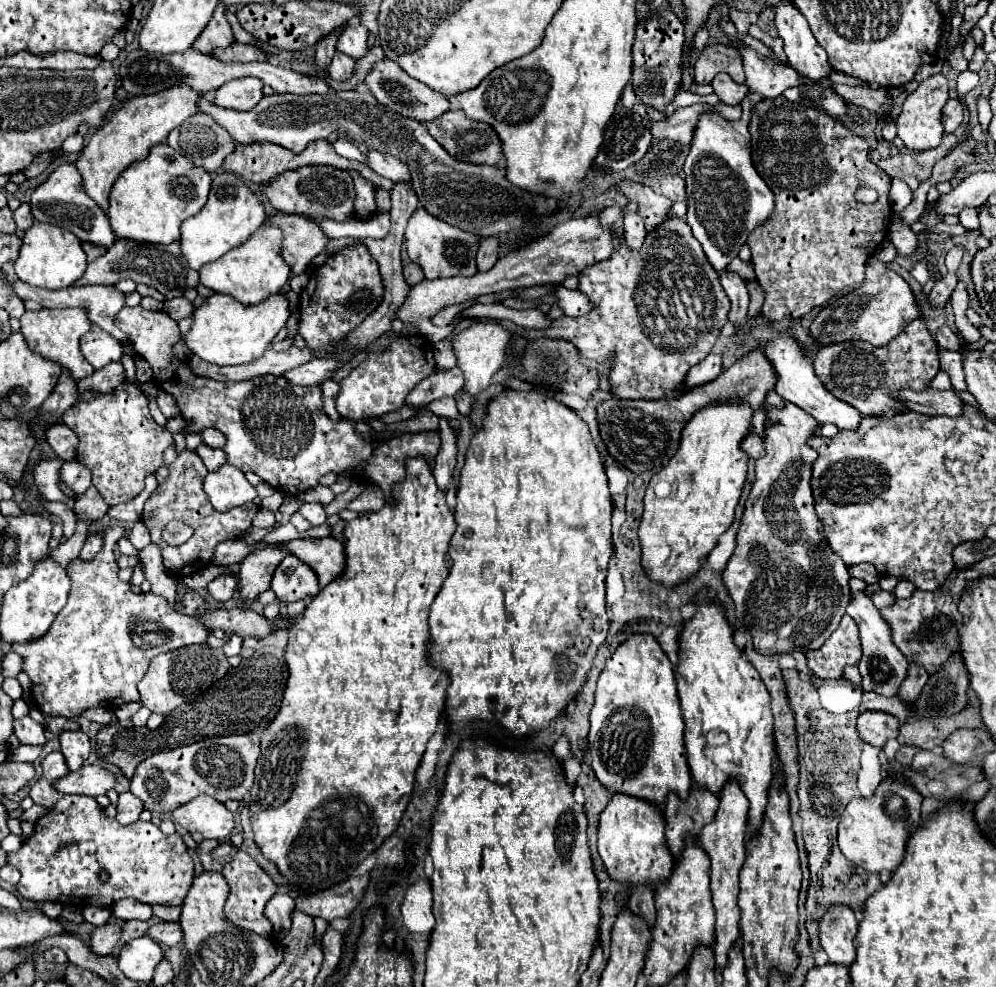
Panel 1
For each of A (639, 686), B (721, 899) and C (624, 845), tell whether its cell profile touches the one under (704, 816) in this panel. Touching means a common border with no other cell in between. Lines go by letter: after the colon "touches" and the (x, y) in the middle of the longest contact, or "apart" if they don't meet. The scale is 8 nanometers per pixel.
A: touches (676, 794)
B: touches (714, 815)
C: touches (664, 833)

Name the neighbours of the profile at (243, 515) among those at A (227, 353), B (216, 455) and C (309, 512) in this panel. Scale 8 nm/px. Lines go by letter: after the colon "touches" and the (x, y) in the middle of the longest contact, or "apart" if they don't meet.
A: apart
B: touches (201, 460)
C: apart

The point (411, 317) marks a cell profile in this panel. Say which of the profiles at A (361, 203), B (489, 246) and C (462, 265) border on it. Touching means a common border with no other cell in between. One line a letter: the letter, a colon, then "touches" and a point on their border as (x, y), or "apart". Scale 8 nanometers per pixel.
A: apart
B: touches (490, 268)
C: touches (450, 276)

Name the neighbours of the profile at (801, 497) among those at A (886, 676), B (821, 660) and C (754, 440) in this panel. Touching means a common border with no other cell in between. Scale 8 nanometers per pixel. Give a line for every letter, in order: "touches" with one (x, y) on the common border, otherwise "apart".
A: touches (848, 603)
B: touches (829, 636)
C: touches (764, 450)

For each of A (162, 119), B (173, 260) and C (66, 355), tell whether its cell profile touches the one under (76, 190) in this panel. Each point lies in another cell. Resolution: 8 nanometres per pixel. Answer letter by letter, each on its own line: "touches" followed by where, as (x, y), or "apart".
A: touches (86, 193)
B: touches (112, 243)
C: apart

